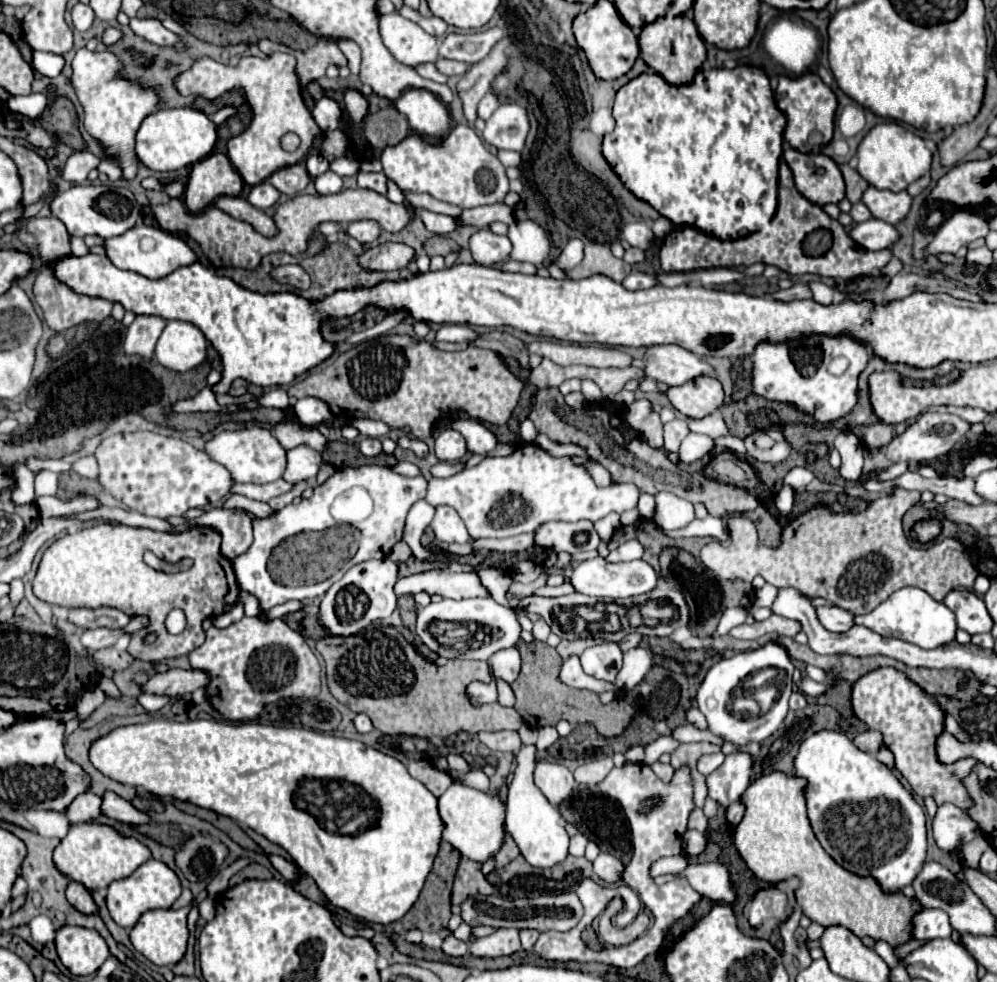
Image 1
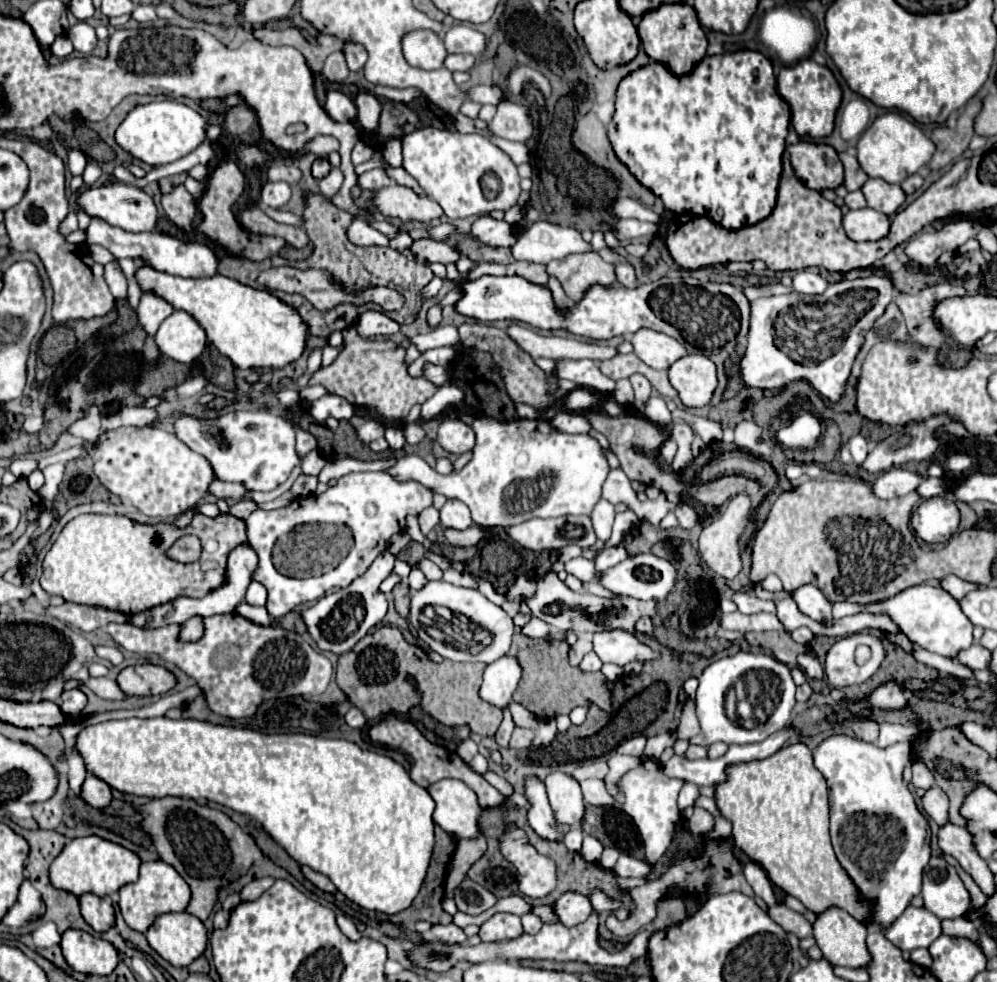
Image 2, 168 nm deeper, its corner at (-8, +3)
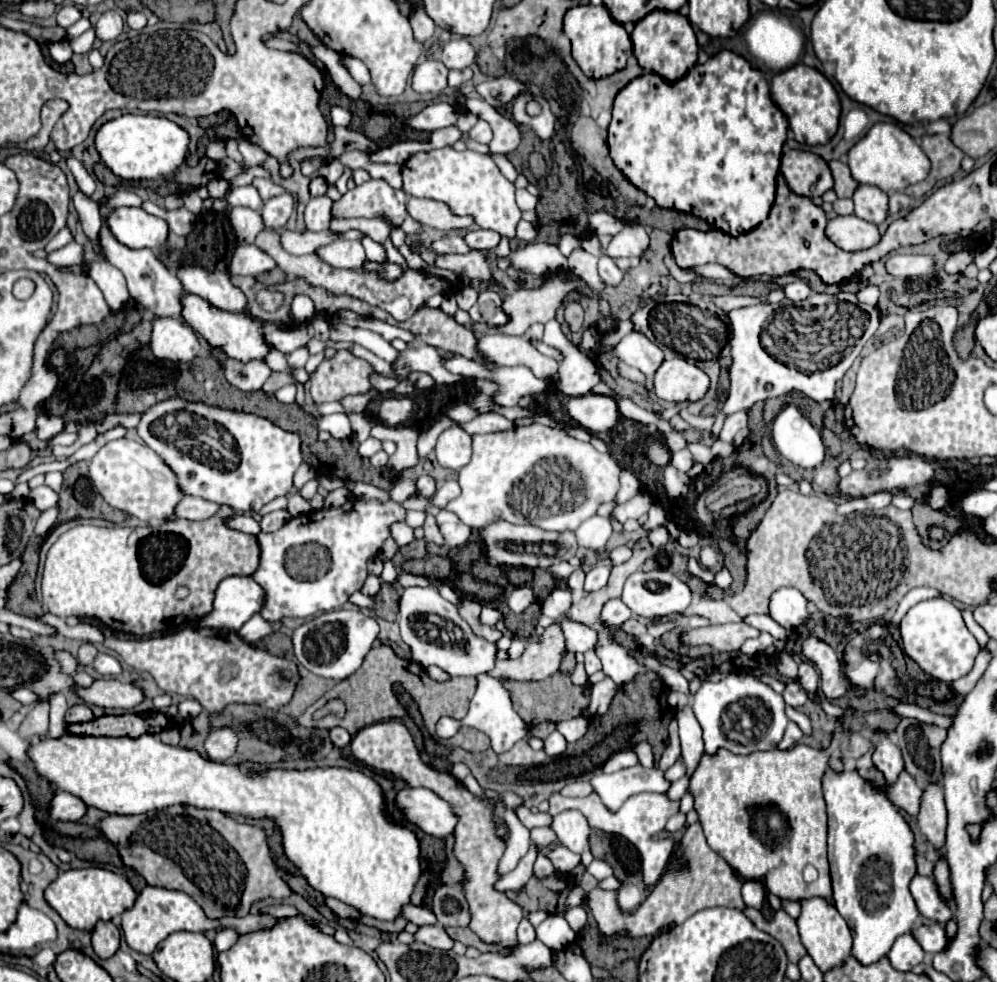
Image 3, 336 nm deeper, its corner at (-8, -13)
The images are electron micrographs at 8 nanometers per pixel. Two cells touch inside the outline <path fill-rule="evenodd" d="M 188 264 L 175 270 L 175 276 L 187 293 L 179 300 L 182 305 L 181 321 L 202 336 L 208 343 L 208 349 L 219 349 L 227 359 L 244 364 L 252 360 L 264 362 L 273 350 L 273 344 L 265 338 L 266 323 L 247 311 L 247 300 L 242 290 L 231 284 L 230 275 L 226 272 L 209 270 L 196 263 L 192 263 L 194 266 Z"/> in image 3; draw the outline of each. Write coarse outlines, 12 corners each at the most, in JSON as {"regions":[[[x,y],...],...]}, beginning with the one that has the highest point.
{"regions":[[[186,263],[175,270],[186,293],[247,313],[230,275]],[[187,293],[181,321],[227,359],[264,362],[266,323]]]}

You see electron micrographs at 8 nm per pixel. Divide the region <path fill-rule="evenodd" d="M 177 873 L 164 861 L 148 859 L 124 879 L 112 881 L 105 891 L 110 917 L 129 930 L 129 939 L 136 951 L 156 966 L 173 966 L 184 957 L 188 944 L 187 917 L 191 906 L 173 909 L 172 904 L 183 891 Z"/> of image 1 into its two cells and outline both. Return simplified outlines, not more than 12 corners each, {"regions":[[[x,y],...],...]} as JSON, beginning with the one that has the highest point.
{"regions":[[[148,859],[105,891],[110,917],[131,930],[183,891],[164,861]],[[191,906],[150,909],[129,930],[136,951],[173,966],[188,944]]]}

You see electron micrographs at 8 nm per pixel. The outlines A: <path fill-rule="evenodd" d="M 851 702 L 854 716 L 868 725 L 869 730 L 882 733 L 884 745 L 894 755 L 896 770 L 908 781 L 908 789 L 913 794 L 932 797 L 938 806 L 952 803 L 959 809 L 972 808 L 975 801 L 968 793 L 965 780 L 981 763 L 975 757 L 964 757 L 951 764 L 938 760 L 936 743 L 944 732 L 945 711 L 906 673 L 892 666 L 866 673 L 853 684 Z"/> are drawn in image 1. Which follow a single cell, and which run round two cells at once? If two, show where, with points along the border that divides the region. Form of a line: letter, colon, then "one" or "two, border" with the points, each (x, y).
A: one

